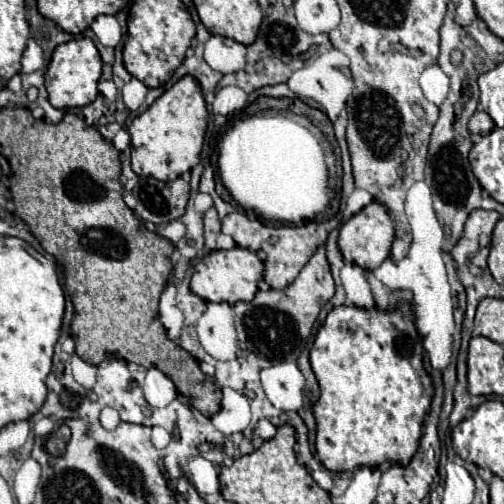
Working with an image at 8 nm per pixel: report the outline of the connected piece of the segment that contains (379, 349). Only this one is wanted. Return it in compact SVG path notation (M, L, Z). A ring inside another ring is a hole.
M338 306L326 316L310 350L310 364L320 384L320 398L314 404L314 418L318 426L316 454L326 470L334 474L344 474L354 472L358 466L408 466L408 462L418 452L424 416L430 408L434 392L430 376L426 378L422 352L422 340L416 332L416 324L412 318L404 318L402 310L386 314L376 308L364 310L352 306Z

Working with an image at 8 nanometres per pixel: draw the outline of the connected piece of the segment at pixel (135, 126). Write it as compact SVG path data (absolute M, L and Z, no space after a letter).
M184 76L128 126L132 138L132 170L138 176L152 176L162 182L176 180L192 170L200 162L206 120L208 110L200 84L192 76Z

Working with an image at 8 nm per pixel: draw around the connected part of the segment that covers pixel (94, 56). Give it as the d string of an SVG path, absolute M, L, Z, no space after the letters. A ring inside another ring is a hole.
M74 38L70 42L56 46L44 74L50 104L58 110L90 104L98 96L100 74L102 74L102 60L90 38Z

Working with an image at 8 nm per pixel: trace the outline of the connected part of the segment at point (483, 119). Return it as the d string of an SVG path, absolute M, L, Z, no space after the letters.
M476 112L470 122L468 122L468 130L474 134L474 136L486 136L490 130L494 128L494 122L492 118L486 114L486 112Z

